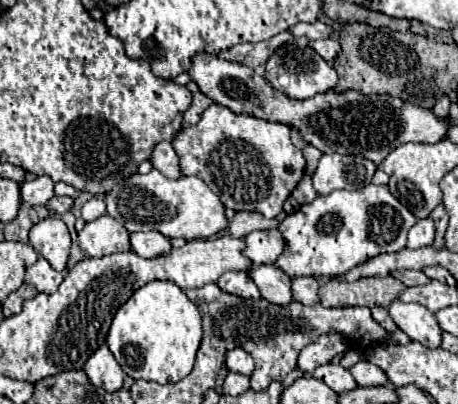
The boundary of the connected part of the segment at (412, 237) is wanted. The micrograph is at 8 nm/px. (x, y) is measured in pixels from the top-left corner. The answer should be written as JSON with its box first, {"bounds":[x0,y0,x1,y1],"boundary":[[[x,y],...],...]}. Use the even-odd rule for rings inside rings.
{"bounds":[408,218,434,248],"boundary":[[[432,218],[418,220],[408,232],[408,246],[410,248],[422,248],[422,246],[430,246],[432,242],[434,242],[434,222],[432,222]]]}

